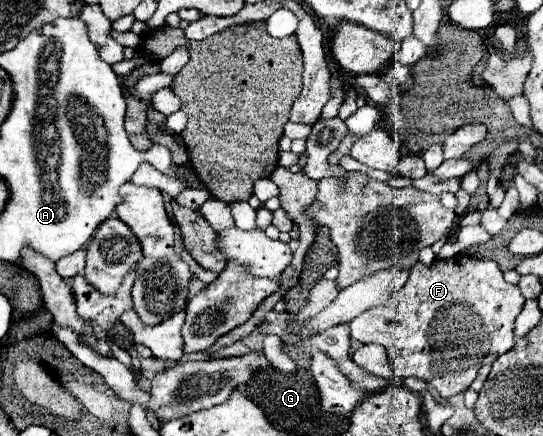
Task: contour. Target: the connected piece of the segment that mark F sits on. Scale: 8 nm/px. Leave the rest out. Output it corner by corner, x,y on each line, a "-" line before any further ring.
468,256
436,258
430,266
416,262
400,292
394,292
384,304
356,316
350,322
350,336
362,344
382,344
390,356
392,370
406,372
404,378
434,378
430,380
430,386
434,386
442,398
452,398
472,384
484,362
494,362
514,346
514,322
522,312
524,302
526,298
520,288
502,278
494,260

